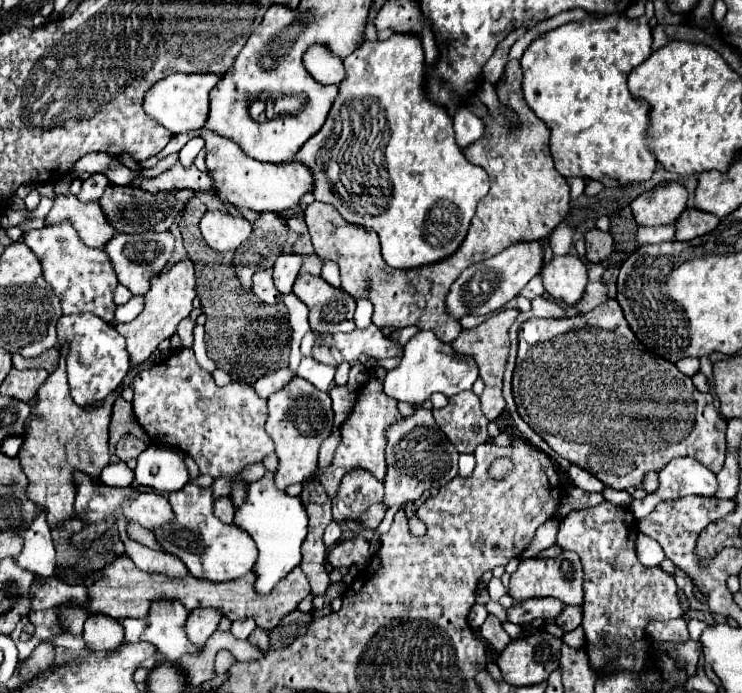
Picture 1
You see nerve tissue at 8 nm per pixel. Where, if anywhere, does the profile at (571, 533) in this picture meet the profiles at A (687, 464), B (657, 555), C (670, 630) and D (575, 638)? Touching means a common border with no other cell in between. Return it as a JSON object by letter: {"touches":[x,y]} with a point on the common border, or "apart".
{"A":{"touches":[633,514]},"B":{"touches":[638,557]},"C":{"touches":[658,620]},"D":{"touches":[584,632]}}

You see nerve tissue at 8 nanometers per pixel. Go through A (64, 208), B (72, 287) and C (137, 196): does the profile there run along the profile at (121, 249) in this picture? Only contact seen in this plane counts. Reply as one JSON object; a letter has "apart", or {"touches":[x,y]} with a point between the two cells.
{"A":{"touches":[108,241]},"B":{"touches":[111,265]},"C":{"touches":[141,233]}}

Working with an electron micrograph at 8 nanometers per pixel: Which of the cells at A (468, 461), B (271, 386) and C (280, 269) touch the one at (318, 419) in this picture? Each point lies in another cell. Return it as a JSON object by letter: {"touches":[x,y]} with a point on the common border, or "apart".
{"A":"apart","B":{"touches":[282,387]},"C":"apart"}

